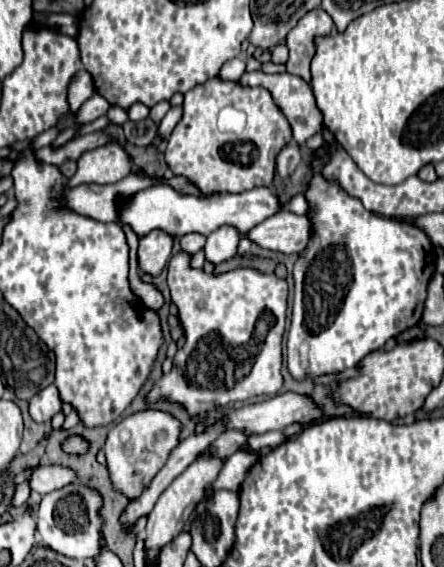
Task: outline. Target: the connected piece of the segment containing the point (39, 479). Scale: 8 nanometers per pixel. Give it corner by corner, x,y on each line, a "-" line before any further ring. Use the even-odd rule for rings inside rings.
48,466
48,468
34,468
28,476
28,484
32,490
36,490
38,494
48,494
56,488
62,488
70,482
76,482
76,476
72,470
62,468
62,466

